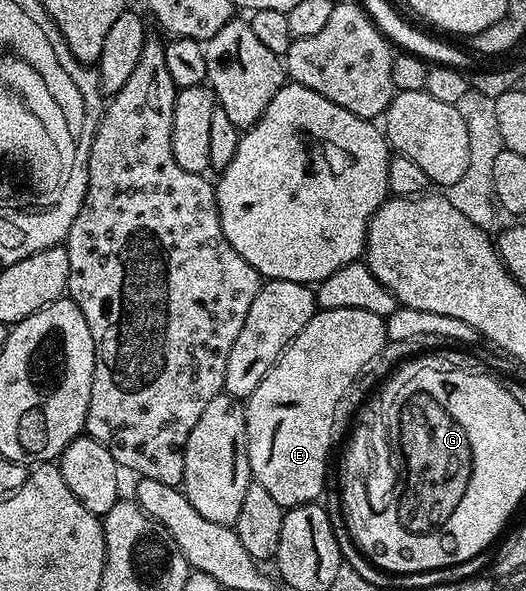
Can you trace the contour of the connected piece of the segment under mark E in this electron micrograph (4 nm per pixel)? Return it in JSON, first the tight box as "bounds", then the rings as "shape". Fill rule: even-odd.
{"bounds":[245,307,387,510],"shape":[[[353,307],[340,309],[319,309],[301,327],[301,331],[283,349],[277,363],[257,383],[257,391],[245,398],[247,410],[247,458],[252,478],[281,503],[283,510],[295,509],[298,505],[318,502],[328,484],[327,456],[333,451],[328,440],[331,431],[333,410],[341,395],[348,390],[361,367],[373,355],[387,345],[387,322],[373,315],[373,311],[361,311]]]}

